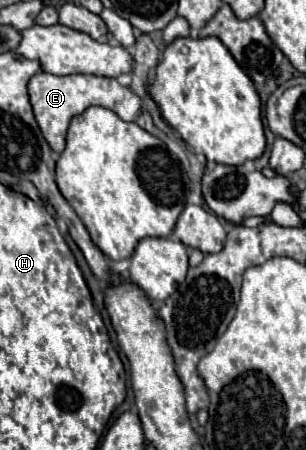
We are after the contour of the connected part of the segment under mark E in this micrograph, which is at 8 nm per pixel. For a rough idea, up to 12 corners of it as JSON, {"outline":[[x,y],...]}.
{"outline":[[37,72],[31,108],[53,152],[89,106],[135,120],[141,100],[115,78]]}

